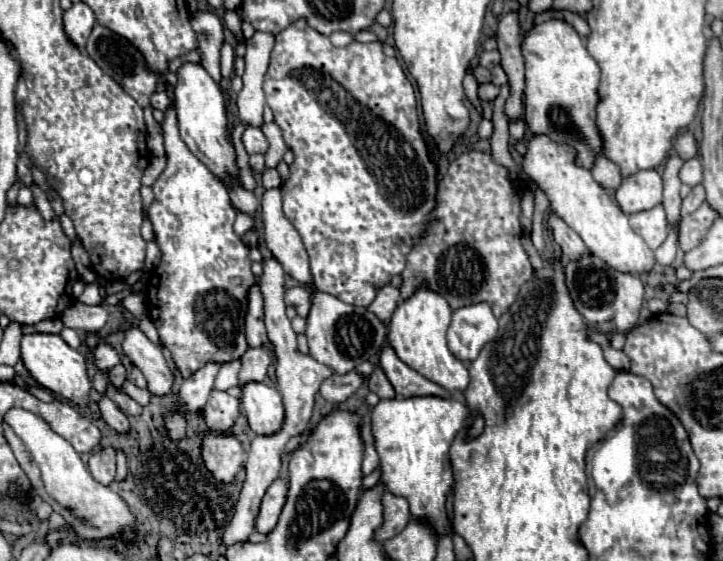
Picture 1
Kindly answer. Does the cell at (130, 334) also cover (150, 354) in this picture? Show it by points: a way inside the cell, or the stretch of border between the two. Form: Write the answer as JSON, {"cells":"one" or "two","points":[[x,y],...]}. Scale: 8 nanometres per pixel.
{"cells":"one","points":[[141,344]]}

